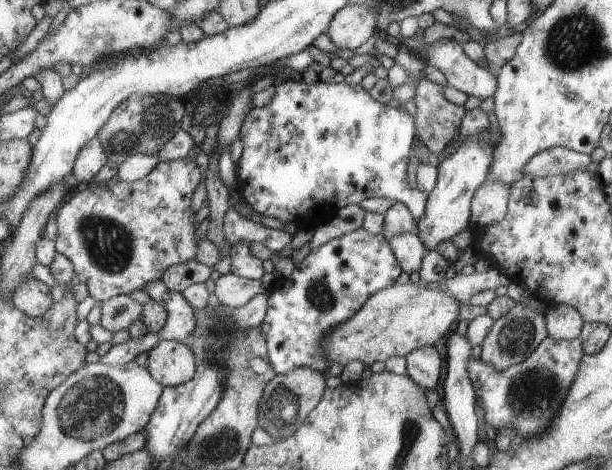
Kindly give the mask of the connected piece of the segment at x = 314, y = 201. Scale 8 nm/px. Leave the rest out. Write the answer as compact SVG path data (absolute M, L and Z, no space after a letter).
M291 78L281 81L281 84L276 85L273 98L269 104L259 108L253 107L245 115L240 128L240 139L244 147L241 158L236 162L237 180L234 188L241 191L243 198L252 210L259 212L259 214L269 216L269 218L277 218L277 220L281 220L284 223L295 222L295 220L305 220L307 222L307 220L315 218L315 214L309 214L309 210L311 212L317 212L317 214L323 212L323 216L327 216L327 212L329 214L335 214L339 208L347 205L359 205L365 198L375 196L383 196L383 198L391 198L391 200L403 203L413 212L416 220L419 220L423 216L428 196L422 190L412 189L409 186L407 178L409 157L412 156L413 152L411 146L415 142L415 136L417 136L417 124L414 122L414 119L411 108L407 112L397 108L394 103L391 105L380 103L370 94L370 91L364 90L361 84L348 85L345 82L324 83L320 80L313 84L307 84L303 81L294 81Z

